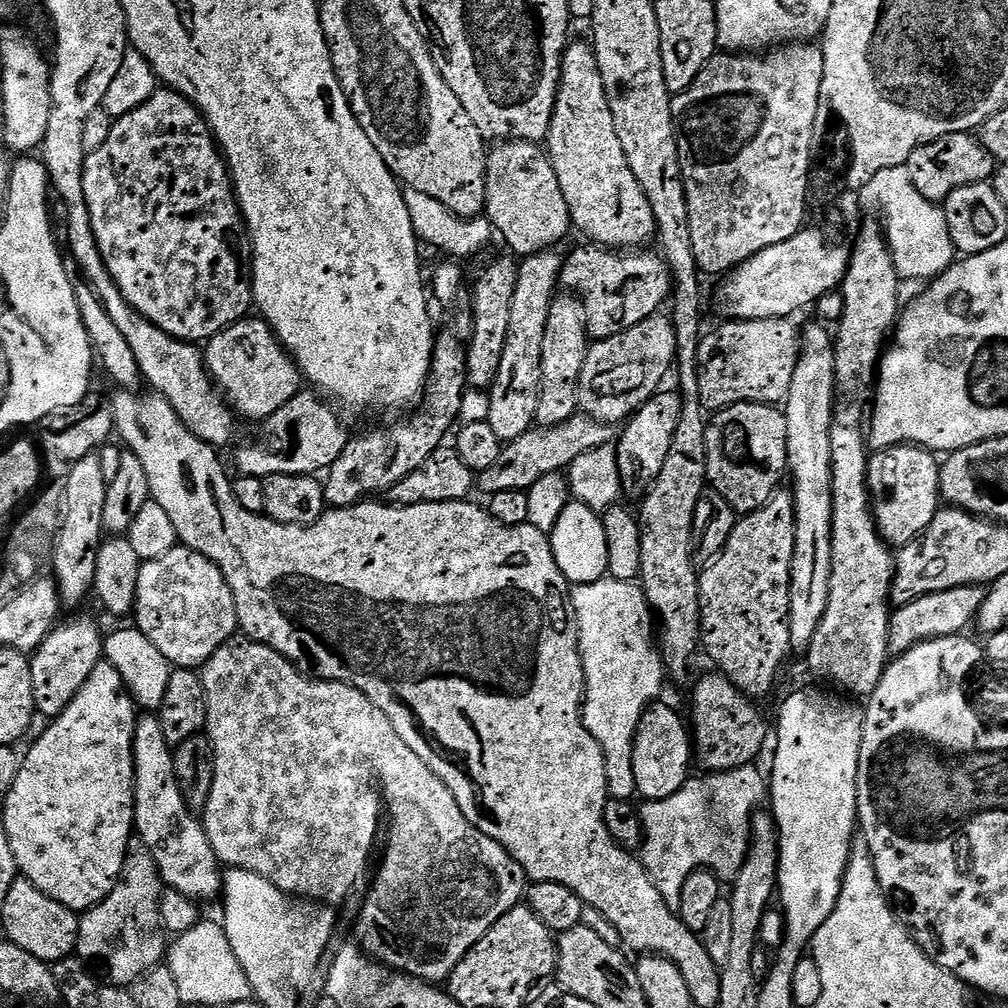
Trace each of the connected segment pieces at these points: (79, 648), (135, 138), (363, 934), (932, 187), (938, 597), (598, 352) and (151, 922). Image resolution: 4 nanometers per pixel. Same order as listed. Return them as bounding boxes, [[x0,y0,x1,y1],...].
[[30,616,104,718],[82,86,253,342],[200,638,526,982],[906,132,998,204],[888,585,986,657],[578,314,676,426],[75,834,166,986]]

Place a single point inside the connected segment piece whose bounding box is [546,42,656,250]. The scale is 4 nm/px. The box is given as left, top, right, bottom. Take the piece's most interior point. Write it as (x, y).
(604, 199)

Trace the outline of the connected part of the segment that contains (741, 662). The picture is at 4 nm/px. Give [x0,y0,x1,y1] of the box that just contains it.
[699,490,796,698]

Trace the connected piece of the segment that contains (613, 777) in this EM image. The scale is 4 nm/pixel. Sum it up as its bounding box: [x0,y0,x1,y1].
[570,575,666,800]

